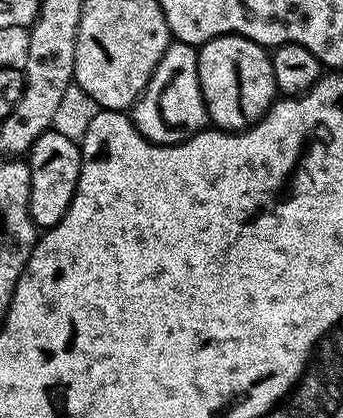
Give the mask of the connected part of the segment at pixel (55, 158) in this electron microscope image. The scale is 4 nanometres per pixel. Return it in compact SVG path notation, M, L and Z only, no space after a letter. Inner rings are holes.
M53 128L38 136L26 154L30 168L30 216L37 227L56 226L66 216L78 188L80 175L80 146L74 139L67 139Z

